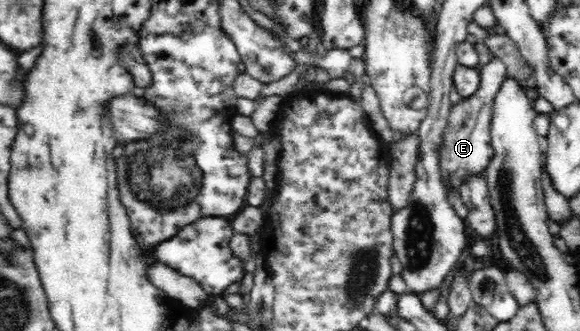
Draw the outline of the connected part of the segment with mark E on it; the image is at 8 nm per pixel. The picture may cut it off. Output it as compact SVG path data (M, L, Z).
M494 56L486 65L483 65L479 78L479 86L474 94L452 105L447 126L442 132L442 145L438 150L438 163L443 184L446 187L450 184L455 190L463 184L465 176L484 174L485 168L496 153L492 149L490 137L492 106L498 90L507 78L506 66L498 56Z

